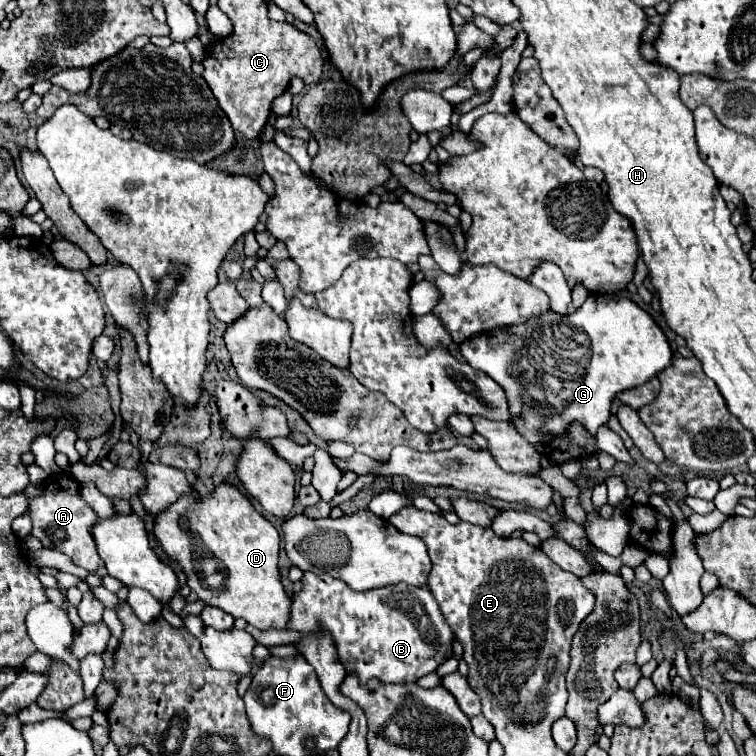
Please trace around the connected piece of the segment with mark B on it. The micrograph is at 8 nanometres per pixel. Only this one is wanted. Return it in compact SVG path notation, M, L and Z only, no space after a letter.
M303 574L303 590L293 596L293 608L291 608L291 620L289 630L299 630L303 634L321 632L321 628L327 628L327 632L335 640L337 652L341 650L341 664L347 672L355 672L359 680L367 682L369 678L379 678L383 682L415 682L425 674L431 674L437 670L439 664L443 664L447 658L453 656L453 630L449 628L445 616L439 612L439 604L429 588L417 588L409 584L395 584L395 586L383 586L373 588L367 592L355 592L343 580L331 578L327 574Z

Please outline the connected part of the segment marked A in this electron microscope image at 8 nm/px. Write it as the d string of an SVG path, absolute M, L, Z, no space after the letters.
M57 474L57 480L55 478L47 480L45 494L29 502L31 520L33 520L31 534L39 538L45 548L53 548L67 554L77 566L95 574L95 570L103 566L103 560L99 560L99 554L95 552L95 542L91 540L91 524L95 524L97 514L81 498L79 490L81 490L79 482L75 482L69 474Z

